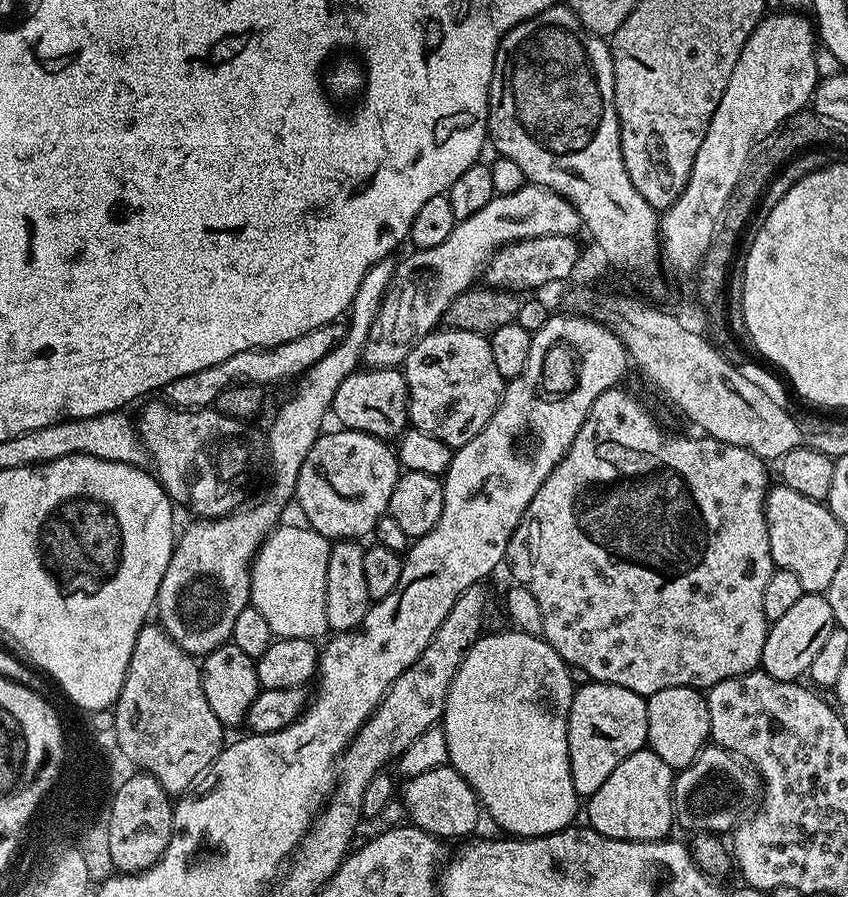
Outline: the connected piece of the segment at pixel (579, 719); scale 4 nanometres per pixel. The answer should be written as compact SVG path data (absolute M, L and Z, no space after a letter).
M589 682L581 684L572 693L570 714L568 715L568 753L570 754L570 770L574 778L576 795L587 798L610 778L614 766L622 762L622 758L630 758L648 743L648 701L645 697L634 694L634 690L626 690L613 684Z

